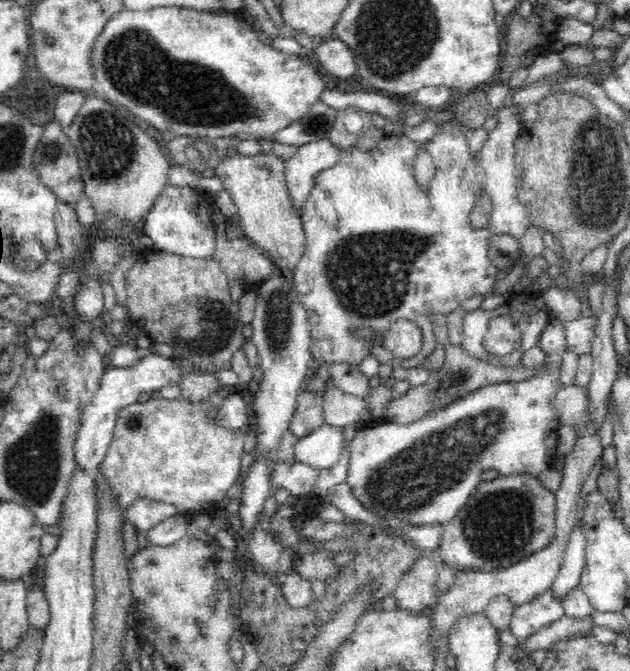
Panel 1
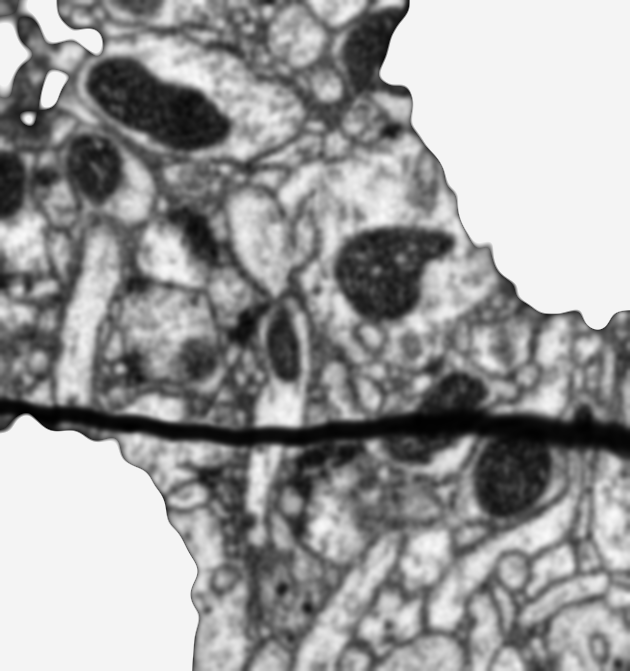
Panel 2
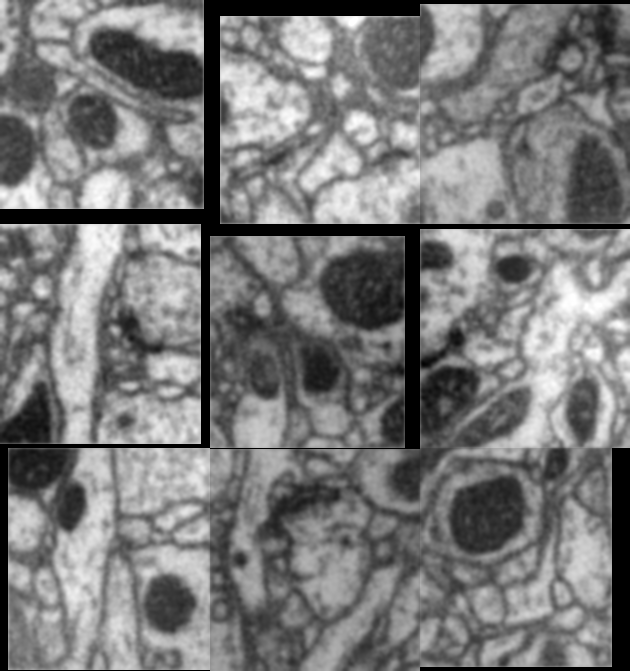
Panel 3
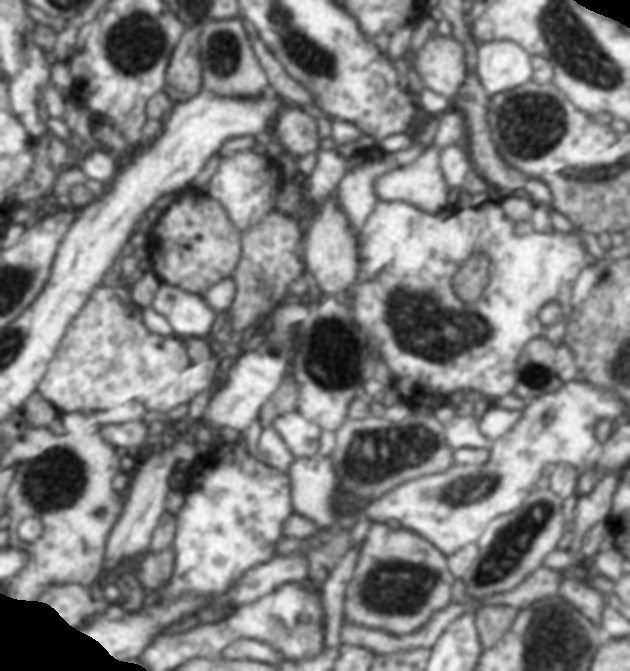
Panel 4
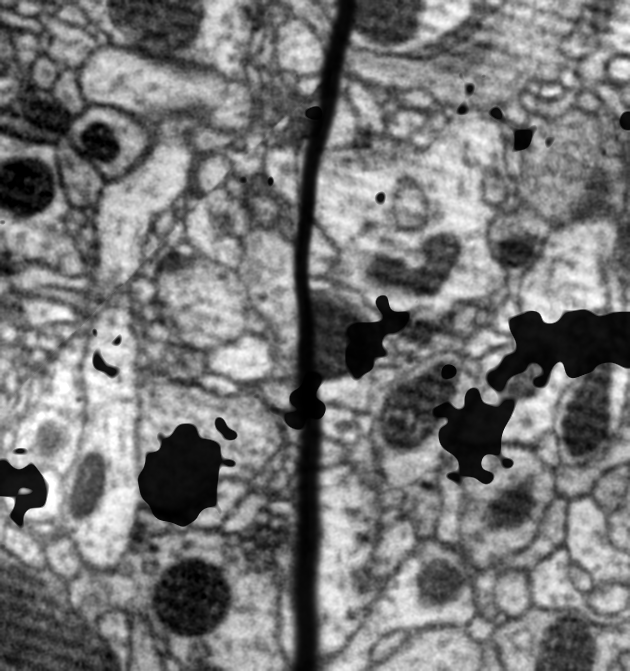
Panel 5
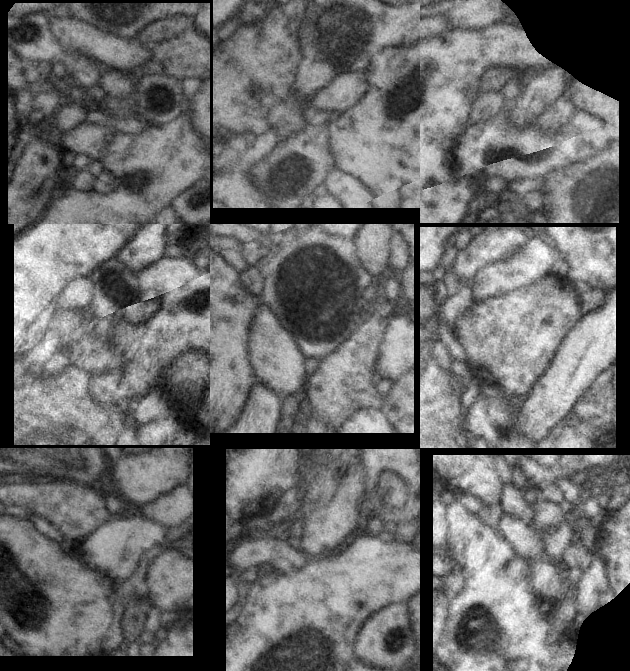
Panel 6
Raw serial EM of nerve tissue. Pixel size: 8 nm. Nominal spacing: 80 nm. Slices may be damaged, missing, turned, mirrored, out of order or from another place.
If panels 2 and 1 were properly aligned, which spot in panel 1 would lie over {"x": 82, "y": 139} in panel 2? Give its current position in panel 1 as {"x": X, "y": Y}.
{"x": 90, "y": 114}

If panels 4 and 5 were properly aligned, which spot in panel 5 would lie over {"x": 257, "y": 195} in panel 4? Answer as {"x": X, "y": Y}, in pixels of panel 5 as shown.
{"x": 230, "y": 223}

